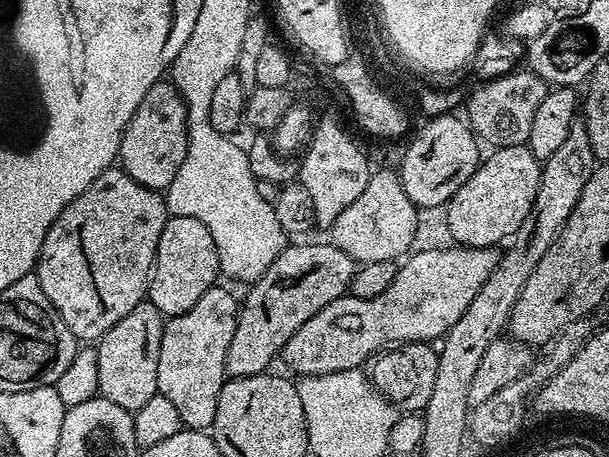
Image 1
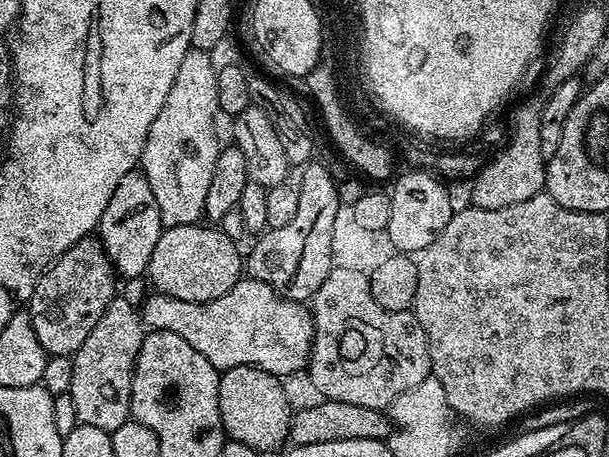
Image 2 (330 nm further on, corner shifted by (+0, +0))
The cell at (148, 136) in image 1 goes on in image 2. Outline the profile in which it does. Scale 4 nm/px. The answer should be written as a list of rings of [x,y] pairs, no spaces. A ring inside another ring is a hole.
[[[137,170],[126,174],[122,182],[106,202],[106,210],[102,210],[102,218],[98,229],[98,239],[104,245],[112,267],[121,277],[143,277],[150,266],[150,254],[154,254],[164,223],[158,210],[158,198],[154,198],[154,190],[150,190],[150,182],[146,182],[143,171]]]

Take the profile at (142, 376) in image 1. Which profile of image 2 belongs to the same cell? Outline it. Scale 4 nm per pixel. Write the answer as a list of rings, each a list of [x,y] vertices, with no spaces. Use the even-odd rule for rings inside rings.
[[[117,298],[106,306],[102,318],[98,318],[94,330],[90,330],[86,342],[78,346],[76,355],[70,360],[72,377],[66,384],[66,390],[74,398],[74,414],[79,423],[98,426],[98,430],[106,430],[110,434],[130,419],[134,370],[145,335],[146,329],[137,305],[135,308],[130,301]]]

